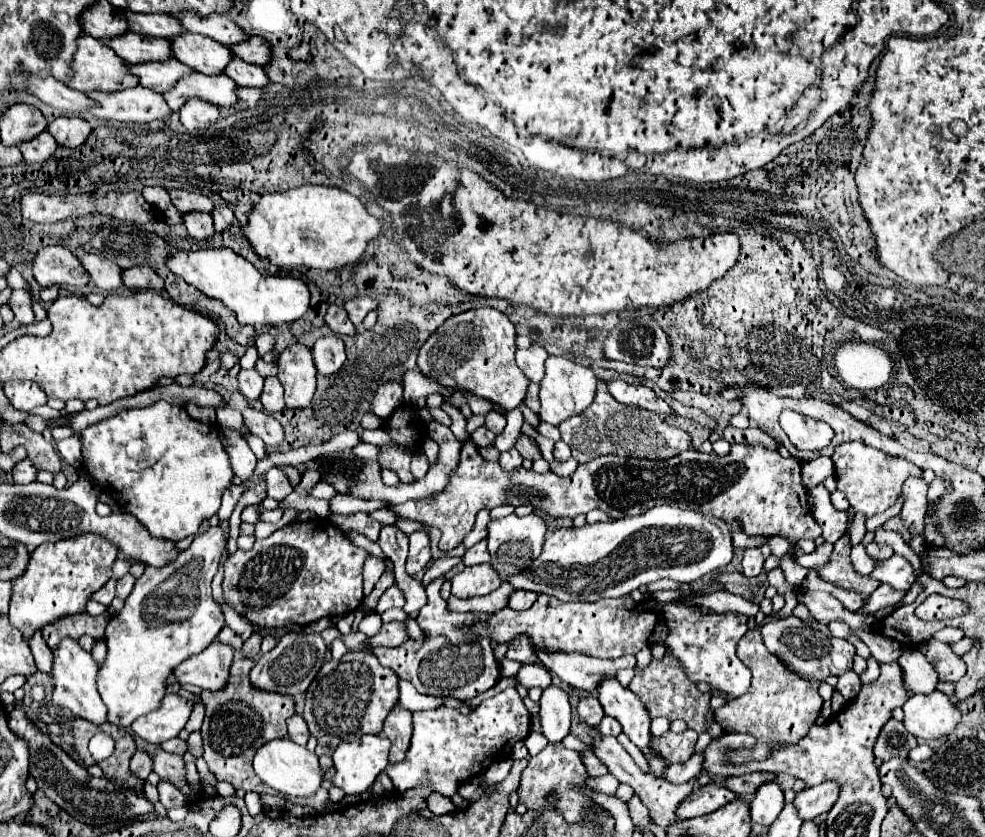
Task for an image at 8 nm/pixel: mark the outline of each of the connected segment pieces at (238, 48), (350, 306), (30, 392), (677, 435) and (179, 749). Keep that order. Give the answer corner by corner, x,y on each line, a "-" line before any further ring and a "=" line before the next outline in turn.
249,36
247,40
243,40
241,44
229,46
231,54
249,62
249,64
257,64
263,66
267,64
267,56
271,56
271,48
267,48
267,40
259,38
259,36
=
369,296
347,300
347,302
343,302
343,306
345,306
345,310
347,310
347,314
349,314
351,322
353,322
357,328
361,326
363,318
365,318
371,310
377,310
375,300
373,300
373,298
369,298
=
5,382
3,392
15,410
31,412
35,406
47,404
47,396
43,396
43,390
31,382
=
599,388
595,394
593,404
583,410
579,416
571,416
559,424
561,440
567,442
573,450
573,458
577,458
579,464
593,460
601,454
617,454
625,458
673,458
683,450
691,448
691,436
677,428
669,426
663,416
641,410
637,406
619,404
607,390
=
173,738
173,740
163,742
161,748
167,750
167,752
175,752
175,754
181,754
181,756
183,756
183,754
187,752
187,742
183,742
181,738

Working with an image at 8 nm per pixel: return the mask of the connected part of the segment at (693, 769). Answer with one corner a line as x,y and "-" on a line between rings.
693,754
683,764
669,764
667,770
663,770
663,778
671,784
689,782
693,776
701,774
701,762
703,762
703,754

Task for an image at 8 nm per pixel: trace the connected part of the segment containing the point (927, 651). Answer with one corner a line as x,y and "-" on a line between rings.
931,638
931,640
923,642
919,646
919,650
935,666
935,670
939,672
939,680
957,682
965,674
965,662
961,660
961,656
957,656
951,650
949,644
943,644
943,642
937,642
935,638

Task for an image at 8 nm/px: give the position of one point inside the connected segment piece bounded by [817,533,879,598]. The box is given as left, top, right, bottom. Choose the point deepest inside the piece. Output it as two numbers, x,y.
838,570

